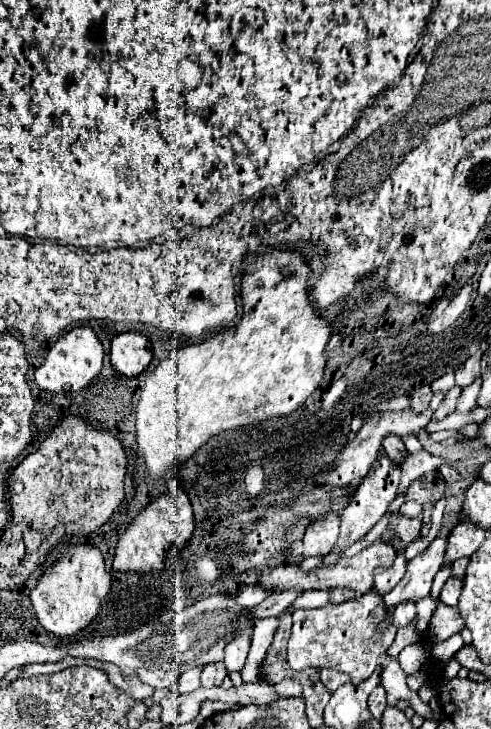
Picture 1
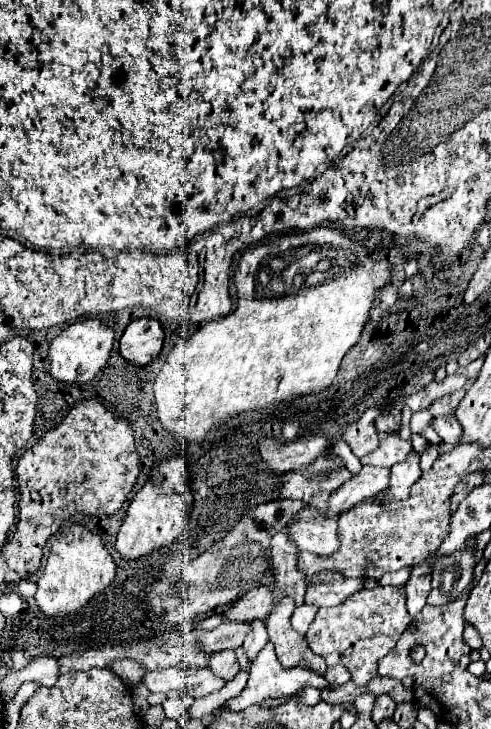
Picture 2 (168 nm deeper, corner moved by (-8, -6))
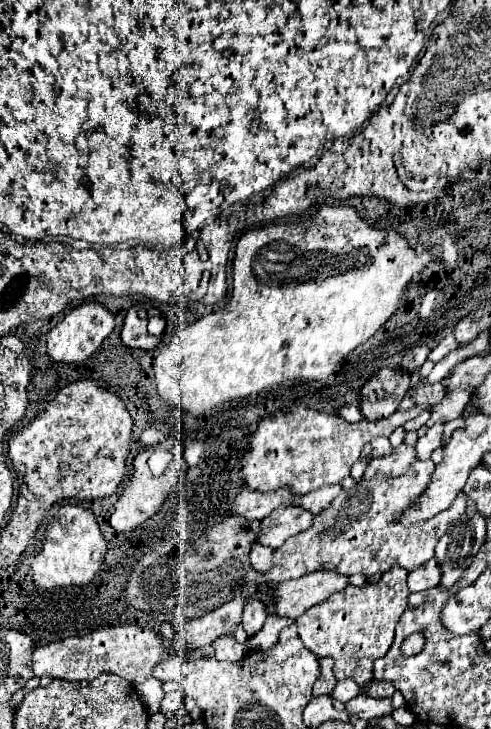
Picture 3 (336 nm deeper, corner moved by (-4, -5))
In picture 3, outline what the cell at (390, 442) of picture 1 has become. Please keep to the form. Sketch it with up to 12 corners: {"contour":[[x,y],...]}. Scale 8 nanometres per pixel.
{"contour":[[381,367],[361,387],[369,421],[393,415],[411,389],[411,373]]}

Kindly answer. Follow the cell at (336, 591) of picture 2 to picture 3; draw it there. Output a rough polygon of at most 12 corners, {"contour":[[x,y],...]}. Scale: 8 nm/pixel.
{"contour":[[315,571],[279,583],[273,611],[297,619],[341,591],[347,577]]}

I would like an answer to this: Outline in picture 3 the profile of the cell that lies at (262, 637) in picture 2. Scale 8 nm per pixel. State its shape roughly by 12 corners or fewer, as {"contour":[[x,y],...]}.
{"contour":[[257,595],[249,597],[243,609],[247,635],[259,633],[267,607]]}

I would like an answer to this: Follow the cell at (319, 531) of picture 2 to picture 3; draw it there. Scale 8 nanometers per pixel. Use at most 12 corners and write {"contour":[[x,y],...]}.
{"contour":[[281,505],[261,521],[255,543],[277,549],[313,515]]}

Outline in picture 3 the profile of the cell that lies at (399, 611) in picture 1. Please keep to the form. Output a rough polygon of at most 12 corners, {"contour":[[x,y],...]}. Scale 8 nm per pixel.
{"contour":[[437,559],[409,571],[413,593],[437,587],[441,567]]}

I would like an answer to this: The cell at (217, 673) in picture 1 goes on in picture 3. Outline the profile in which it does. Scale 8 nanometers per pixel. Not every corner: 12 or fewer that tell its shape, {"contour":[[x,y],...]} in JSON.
{"contour":[[221,635],[211,647],[219,661],[237,661],[245,645]]}

